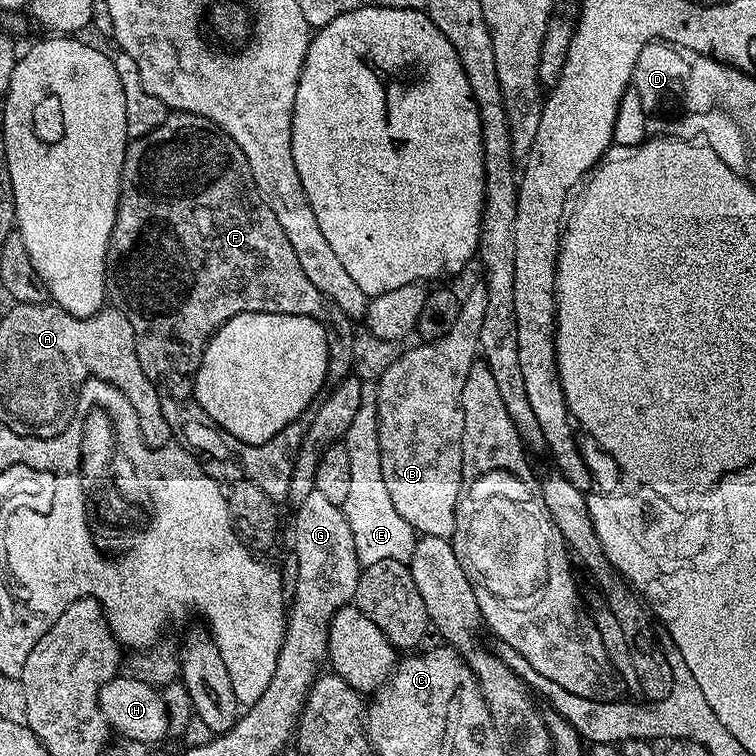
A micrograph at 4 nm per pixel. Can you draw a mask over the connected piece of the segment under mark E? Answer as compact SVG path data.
M362 387L362 406L358 406L358 414L354 414L354 422L350 422L350 430L346 430L342 443L346 454L350 454L350 491L347 492L346 502L342 507L346 522L350 522L350 530L354 534L358 562L361 566L367 566L387 560L408 561L418 534L412 529L410 522L406 522L406 518L402 518L398 510L394 510L394 502L390 502L386 482L382 479L375 387Z

